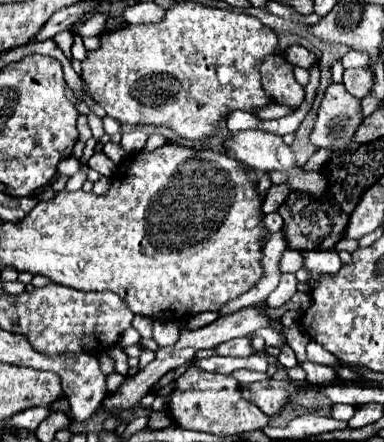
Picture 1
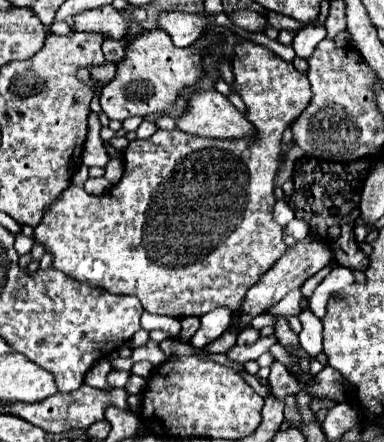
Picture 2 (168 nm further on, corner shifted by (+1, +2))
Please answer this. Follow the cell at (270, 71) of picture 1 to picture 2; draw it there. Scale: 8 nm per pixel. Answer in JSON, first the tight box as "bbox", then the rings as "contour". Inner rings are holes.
{"bbox":[34,40,312,318],"contour":[[[242,40],[240,44],[234,46],[234,60],[232,60],[232,72],[234,72],[234,90],[242,96],[244,104],[246,104],[246,118],[250,120],[250,124],[256,128],[254,138],[244,138],[244,140],[216,140],[216,138],[200,138],[200,136],[192,136],[186,134],[182,130],[158,130],[154,136],[146,138],[146,140],[132,140],[124,152],[124,176],[122,180],[112,186],[108,192],[100,194],[100,196],[92,196],[86,194],[84,188],[78,186],[70,186],[64,190],[62,198],[58,202],[52,204],[52,208],[46,210],[42,222],[34,228],[34,242],[44,244],[46,252],[50,252],[54,256],[52,266],[66,272],[68,276],[82,280],[82,282],[90,282],[96,288],[106,288],[112,294],[126,294],[126,296],[136,296],[140,298],[142,306],[146,312],[150,314],[160,314],[160,316],[172,316],[172,318],[184,318],[184,316],[202,316],[214,308],[226,306],[230,310],[240,308],[240,300],[244,298],[244,292],[248,292],[248,288],[252,284],[256,284],[260,280],[260,276],[264,272],[268,272],[272,268],[272,264],[286,252],[286,244],[282,242],[282,226],[278,222],[274,222],[272,218],[272,208],[274,208],[274,176],[278,172],[280,166],[280,150],[282,150],[282,134],[286,128],[292,126],[292,122],[296,120],[296,116],[300,116],[300,112],[304,112],[304,108],[308,106],[308,100],[312,96],[310,92],[310,84],[306,74],[298,72],[290,62],[282,60],[278,54],[274,54],[270,48],[250,42],[250,40]]]}

